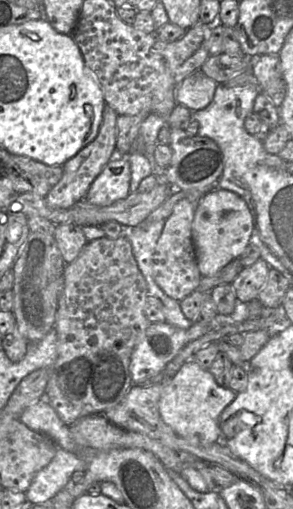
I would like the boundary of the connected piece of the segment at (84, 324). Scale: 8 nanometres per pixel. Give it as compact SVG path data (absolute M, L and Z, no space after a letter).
M125 235L87 242L76 260L65 266L55 329L57 359L53 370L64 396L104 414L118 405L133 386L131 354L151 324L145 316L147 283Z

